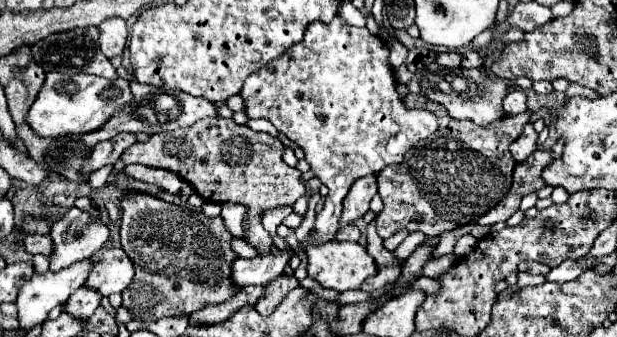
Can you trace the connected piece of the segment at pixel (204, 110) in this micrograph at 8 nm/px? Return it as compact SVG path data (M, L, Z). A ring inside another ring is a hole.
M183 93L183 99L179 99L179 103L181 103L183 111L171 123L171 129L187 127L187 125L193 125L195 121L199 121L203 117L215 117L219 113L219 107L215 103L205 101L203 97L191 97L191 95Z

